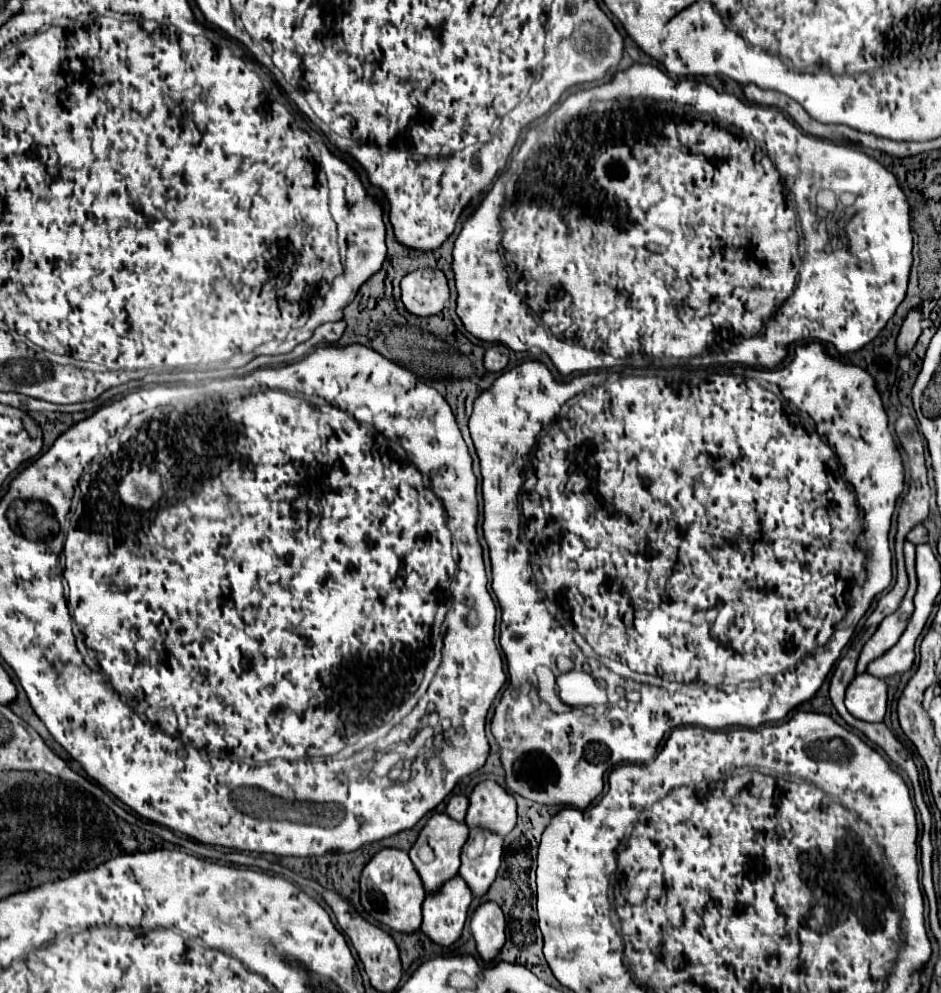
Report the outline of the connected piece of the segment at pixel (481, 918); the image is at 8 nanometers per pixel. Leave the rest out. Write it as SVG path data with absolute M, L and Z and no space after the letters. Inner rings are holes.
M484 902L480 904L472 914L472 936L476 940L476 948L480 956L488 962L496 958L498 950L504 944L504 928L506 920L502 914L502 908L496 902Z

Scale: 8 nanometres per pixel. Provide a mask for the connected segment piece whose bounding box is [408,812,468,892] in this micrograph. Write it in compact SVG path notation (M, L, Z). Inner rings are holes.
M436 812L430 820L428 820L428 824L422 828L422 832L420 832L420 836L418 836L418 840L416 840L416 844L410 848L410 860L414 862L414 866L416 866L416 870L418 870L418 874L420 874L420 878L422 878L422 882L424 882L424 888L426 888L426 892L434 892L434 890L438 890L448 878L452 878L452 876L456 876L456 872L458 872L458 868L460 868L460 852L462 852L462 846L466 844L466 838L468 838L468 826L464 824L464 822L454 822L454 818L450 818L446 812ZM428 840L428 844L430 844L430 848L434 850L434 858L430 860L430 862L422 862L420 858L418 858L418 848L424 844Z

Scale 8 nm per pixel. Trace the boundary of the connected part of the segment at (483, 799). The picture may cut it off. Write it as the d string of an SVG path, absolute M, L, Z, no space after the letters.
M484 780L476 784L470 794L470 808L466 814L470 828L482 826L490 832L506 836L516 826L516 800L498 782Z

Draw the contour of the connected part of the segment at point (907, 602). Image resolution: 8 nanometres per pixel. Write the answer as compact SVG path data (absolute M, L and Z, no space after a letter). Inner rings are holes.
M908 540L904 542L904 556L906 556L906 570L908 570L908 578L910 578L908 592L906 592L900 608L892 616L888 616L886 622L882 622L878 626L876 634L864 644L862 654L858 658L858 666L856 666L858 674L862 674L872 660L876 660L882 654L886 654L886 650L890 650L898 642L898 638L906 630L908 620L910 620L910 616L914 612L912 598L916 594L916 570L914 570L914 564L916 564L916 546L912 542L908 542Z

